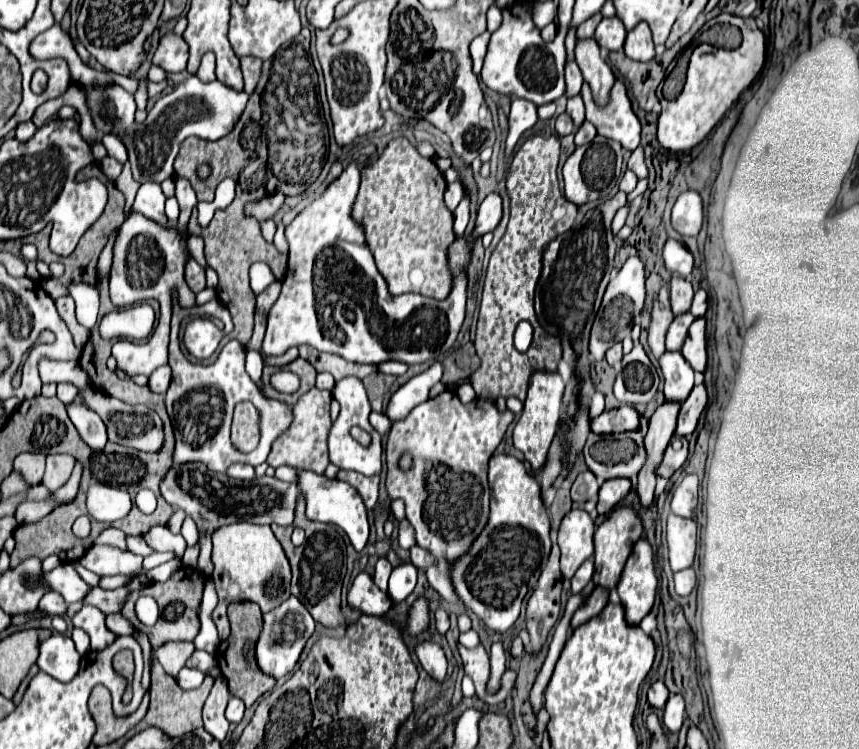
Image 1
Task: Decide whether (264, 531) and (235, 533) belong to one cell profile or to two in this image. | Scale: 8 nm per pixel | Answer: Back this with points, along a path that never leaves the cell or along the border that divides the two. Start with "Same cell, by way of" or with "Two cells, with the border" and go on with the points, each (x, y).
Same cell, by way of (247, 540)

